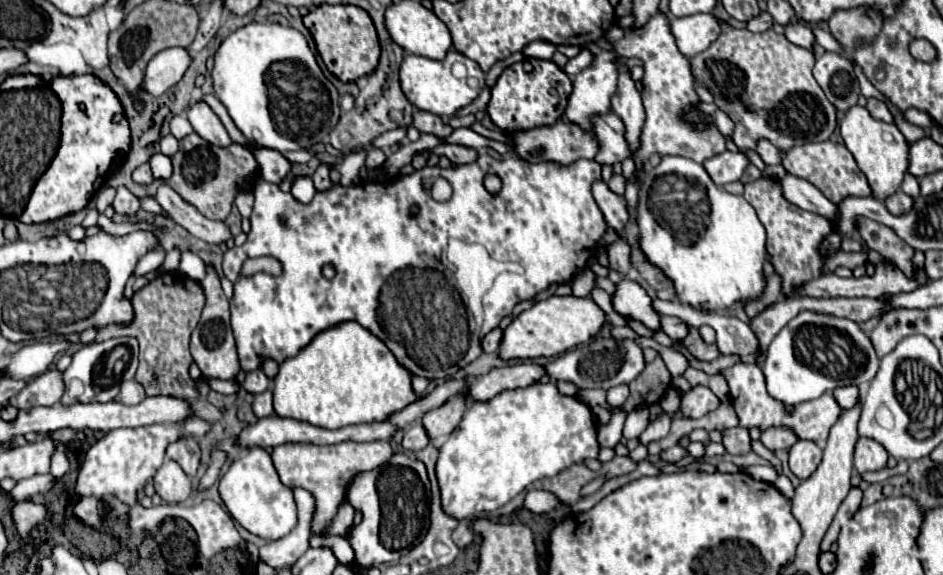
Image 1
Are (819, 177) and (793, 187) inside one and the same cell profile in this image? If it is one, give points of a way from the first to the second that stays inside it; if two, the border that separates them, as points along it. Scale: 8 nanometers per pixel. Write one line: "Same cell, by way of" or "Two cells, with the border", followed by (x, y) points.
Two cells, with the border (787, 174), (809, 181), (816, 189), (822, 192), (826, 199), (829, 199), (839, 208)

